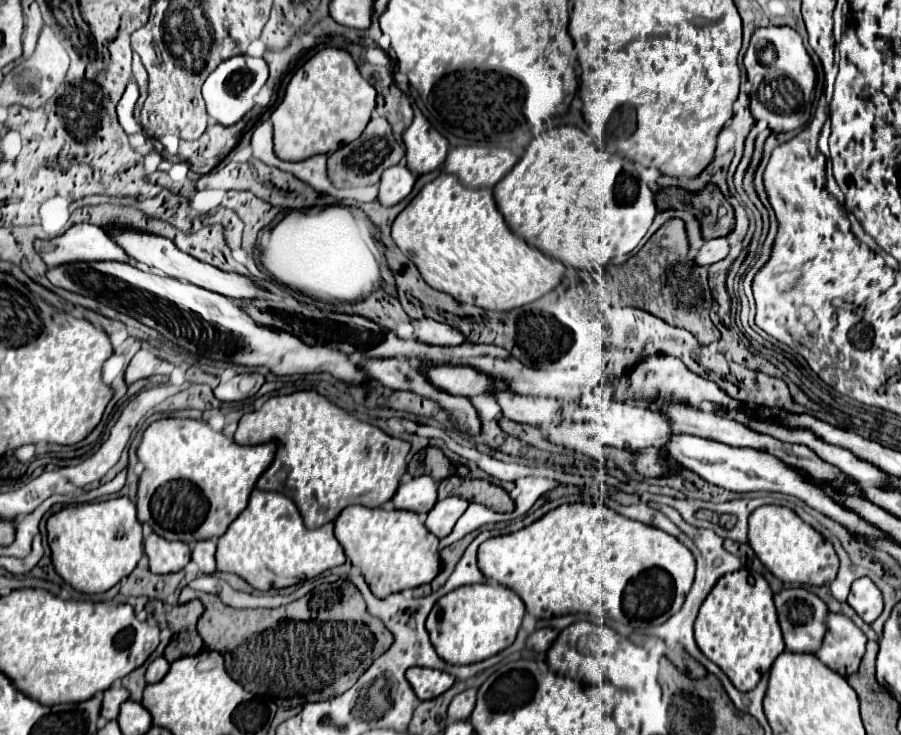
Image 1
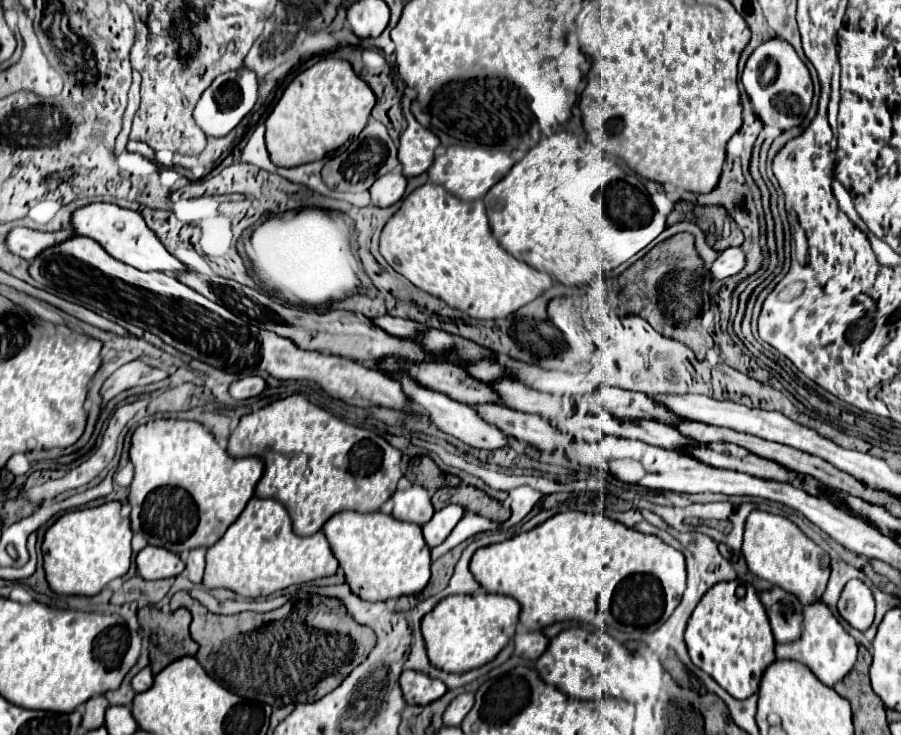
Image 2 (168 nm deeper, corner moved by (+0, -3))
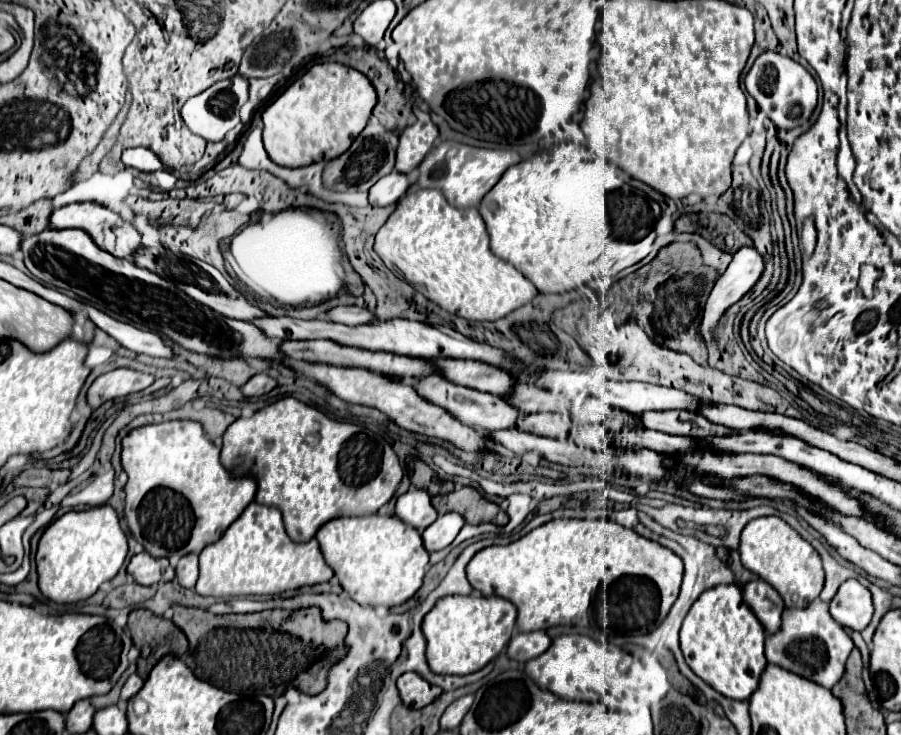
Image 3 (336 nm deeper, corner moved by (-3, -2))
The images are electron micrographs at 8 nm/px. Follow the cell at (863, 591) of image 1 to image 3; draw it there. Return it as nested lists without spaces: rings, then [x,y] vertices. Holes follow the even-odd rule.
[[[846,580],[830,602],[830,614],[840,626],[862,632],[874,614],[870,590],[858,580]]]

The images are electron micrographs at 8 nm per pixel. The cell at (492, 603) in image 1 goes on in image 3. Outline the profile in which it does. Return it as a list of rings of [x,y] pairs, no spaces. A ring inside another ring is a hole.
[[[444,596],[424,616],[422,632],[426,636],[426,658],[436,674],[472,674],[494,660],[506,648],[514,624],[516,606],[498,596]]]

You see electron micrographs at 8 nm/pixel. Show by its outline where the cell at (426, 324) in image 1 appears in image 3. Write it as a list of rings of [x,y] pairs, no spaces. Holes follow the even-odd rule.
[[[338,306],[338,308],[330,310],[328,314],[330,314],[332,322],[340,322],[346,326],[360,326],[360,324],[378,322],[378,318],[370,310],[360,308],[360,306]]]

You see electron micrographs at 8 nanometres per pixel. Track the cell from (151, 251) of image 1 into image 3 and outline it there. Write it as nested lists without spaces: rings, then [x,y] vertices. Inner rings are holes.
[[[76,202],[76,204],[68,204],[68,206],[54,210],[50,216],[50,226],[58,228],[58,230],[80,228],[80,230],[88,232],[102,250],[110,252],[116,258],[132,258],[132,254],[142,248],[142,234],[130,222],[126,222],[120,214],[108,210],[106,206],[100,206],[96,202]]]

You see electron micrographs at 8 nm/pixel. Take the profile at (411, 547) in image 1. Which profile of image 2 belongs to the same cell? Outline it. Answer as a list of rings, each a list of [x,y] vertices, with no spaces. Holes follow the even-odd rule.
[[[341,511],[323,525],[339,567],[345,571],[345,583],[363,601],[387,601],[401,595],[415,595],[423,591],[429,581],[431,555],[423,539],[421,527],[405,523],[385,513],[355,513]]]

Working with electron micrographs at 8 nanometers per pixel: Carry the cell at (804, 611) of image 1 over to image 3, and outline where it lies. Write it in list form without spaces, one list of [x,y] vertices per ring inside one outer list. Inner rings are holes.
[[[764,580],[748,582],[746,586],[742,586],[742,590],[744,590],[746,604],[750,604],[758,620],[762,620],[766,632],[776,634],[782,624],[782,610],[784,610],[782,596]]]

